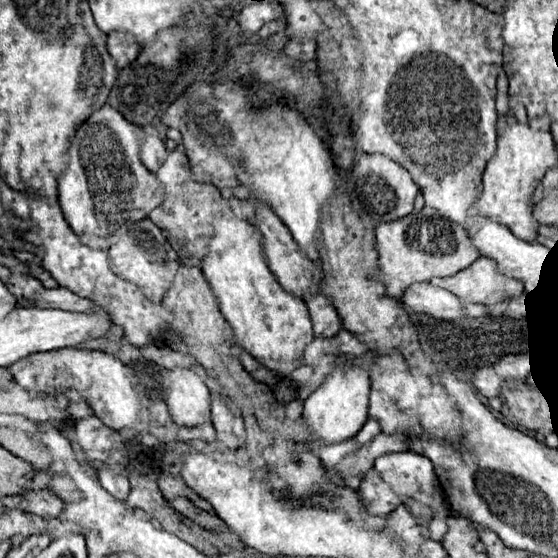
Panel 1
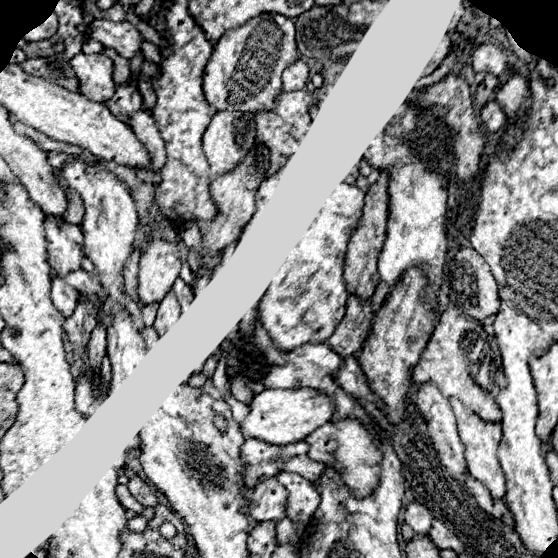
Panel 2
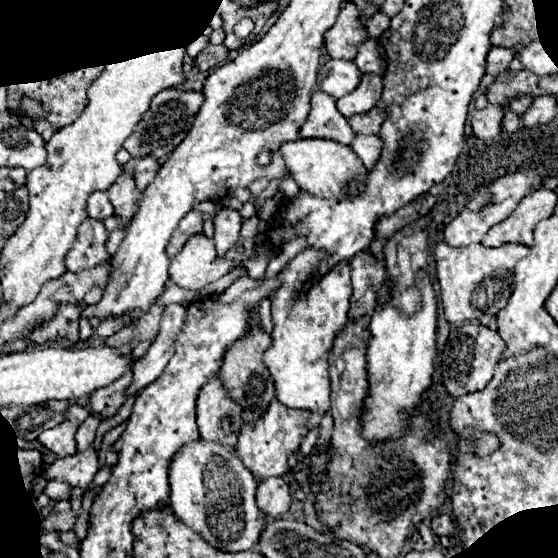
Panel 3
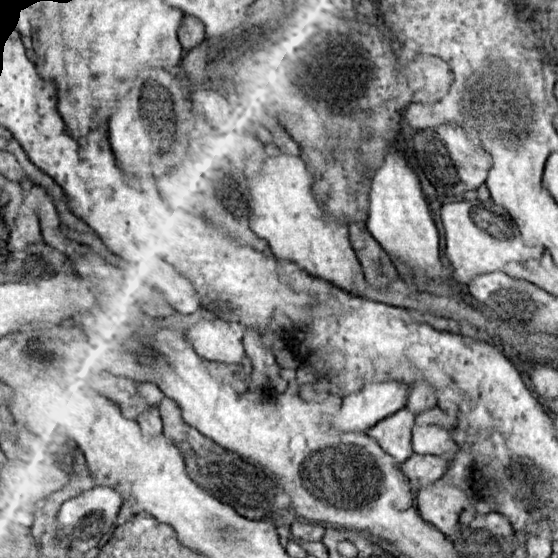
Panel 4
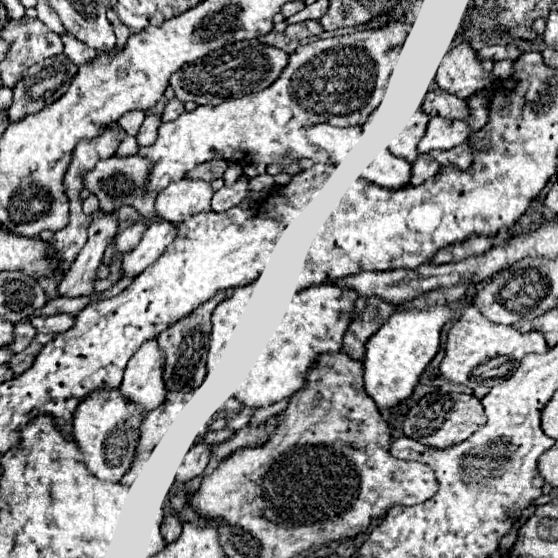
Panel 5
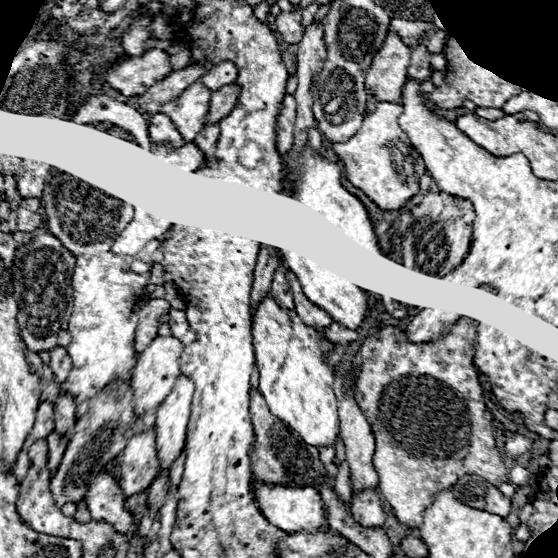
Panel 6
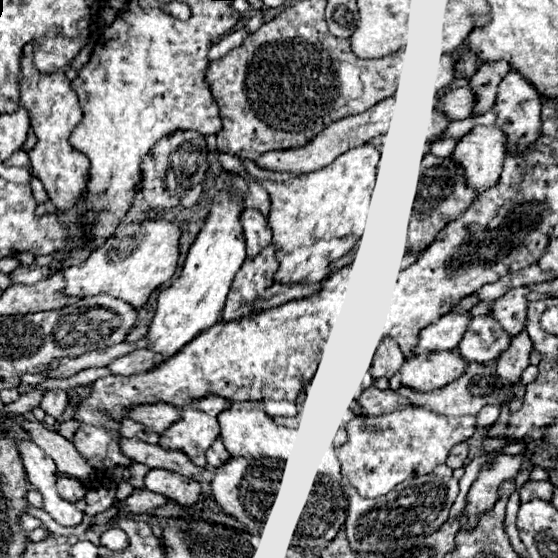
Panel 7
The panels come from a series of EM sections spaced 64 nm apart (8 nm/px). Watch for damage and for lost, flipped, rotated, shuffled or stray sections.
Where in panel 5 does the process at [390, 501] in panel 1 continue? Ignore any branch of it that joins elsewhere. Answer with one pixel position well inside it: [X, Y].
[439, 101]

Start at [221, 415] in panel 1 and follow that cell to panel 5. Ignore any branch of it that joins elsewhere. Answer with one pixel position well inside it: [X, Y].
[231, 195]

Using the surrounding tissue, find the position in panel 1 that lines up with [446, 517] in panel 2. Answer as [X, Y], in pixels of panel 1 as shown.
[502, 355]

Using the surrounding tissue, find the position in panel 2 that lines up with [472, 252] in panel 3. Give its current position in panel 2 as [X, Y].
[448, 392]

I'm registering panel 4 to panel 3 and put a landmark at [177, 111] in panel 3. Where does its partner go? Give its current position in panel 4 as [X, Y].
[257, 494]

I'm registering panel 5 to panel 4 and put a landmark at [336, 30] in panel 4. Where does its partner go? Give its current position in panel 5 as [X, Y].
[312, 521]

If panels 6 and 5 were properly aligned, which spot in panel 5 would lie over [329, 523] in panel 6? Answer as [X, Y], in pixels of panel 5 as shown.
[136, 433]

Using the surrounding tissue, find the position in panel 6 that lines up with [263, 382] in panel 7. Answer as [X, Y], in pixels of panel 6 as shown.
[188, 247]

